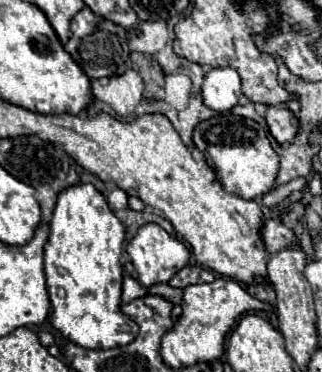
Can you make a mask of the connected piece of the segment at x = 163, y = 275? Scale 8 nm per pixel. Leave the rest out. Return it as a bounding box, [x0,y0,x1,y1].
[126,223,190,287]

